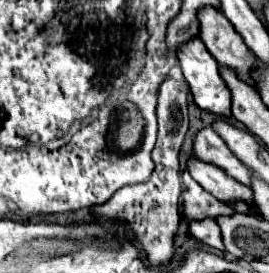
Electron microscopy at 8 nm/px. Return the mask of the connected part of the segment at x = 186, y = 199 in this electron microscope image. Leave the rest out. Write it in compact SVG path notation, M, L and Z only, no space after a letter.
M189 171L181 173L183 181L183 215L187 219L205 219L205 217L219 217L219 215L231 215L233 209L229 209L227 203L217 201L211 193L207 193L191 175Z

